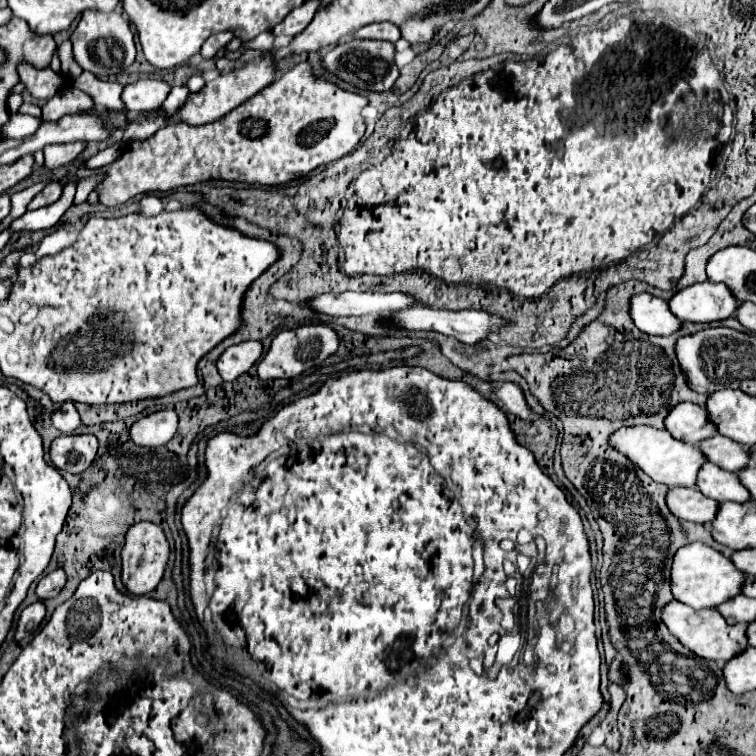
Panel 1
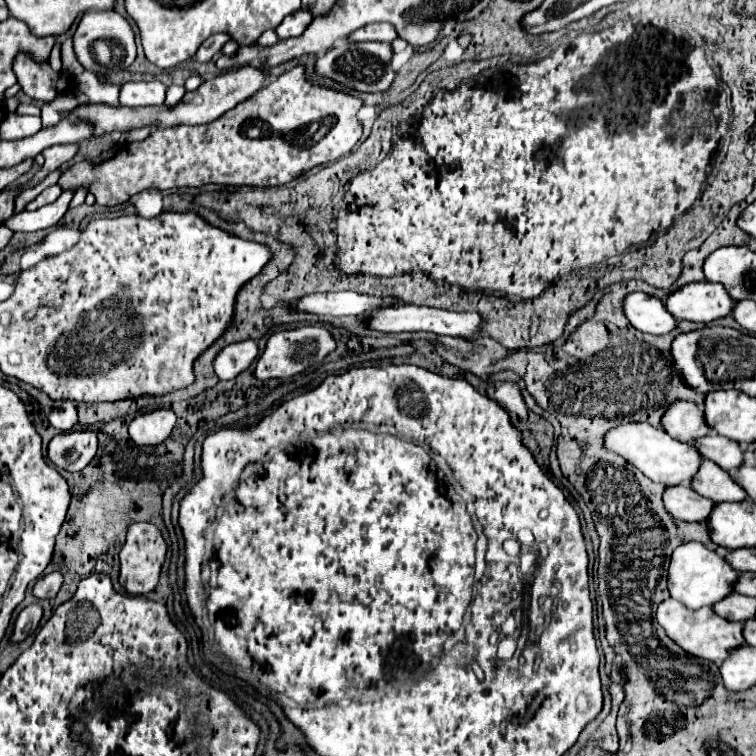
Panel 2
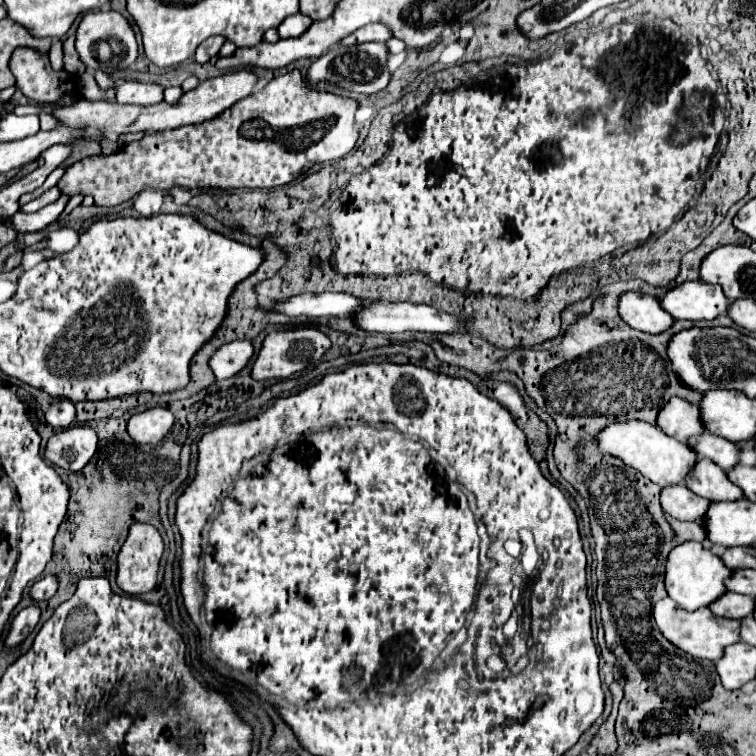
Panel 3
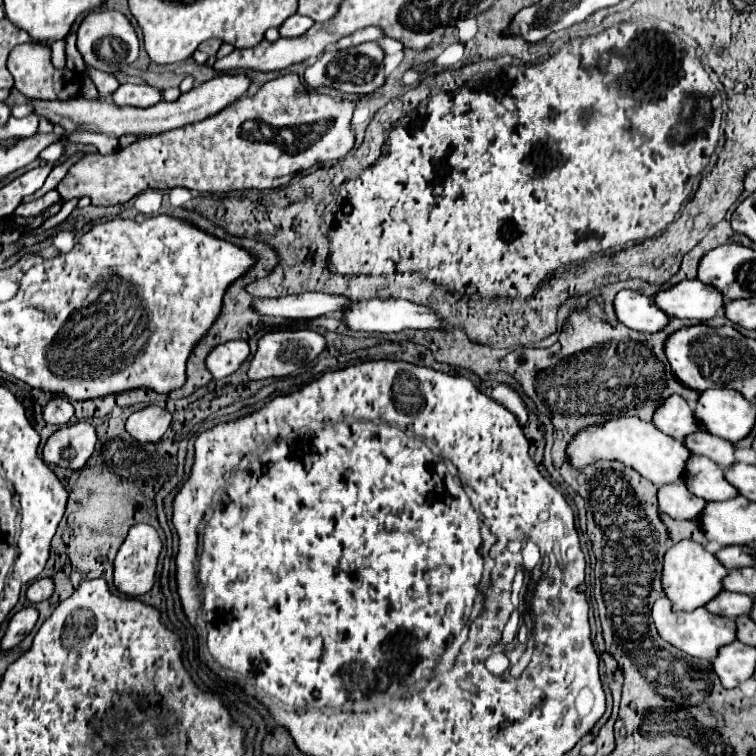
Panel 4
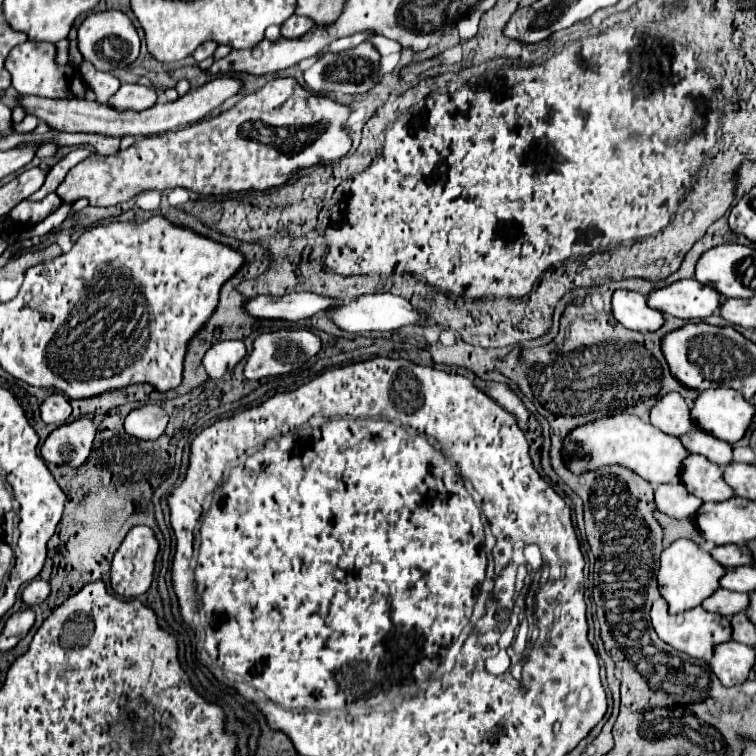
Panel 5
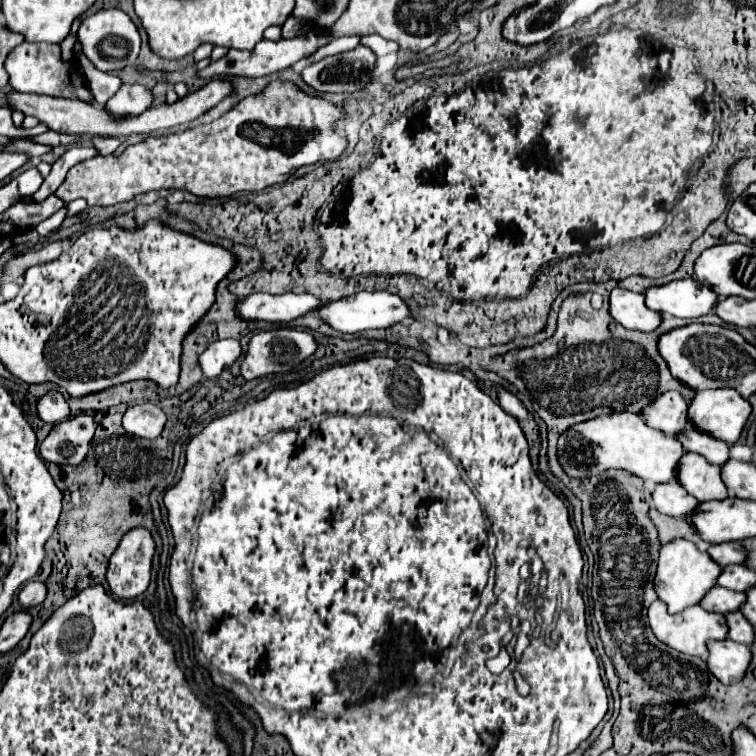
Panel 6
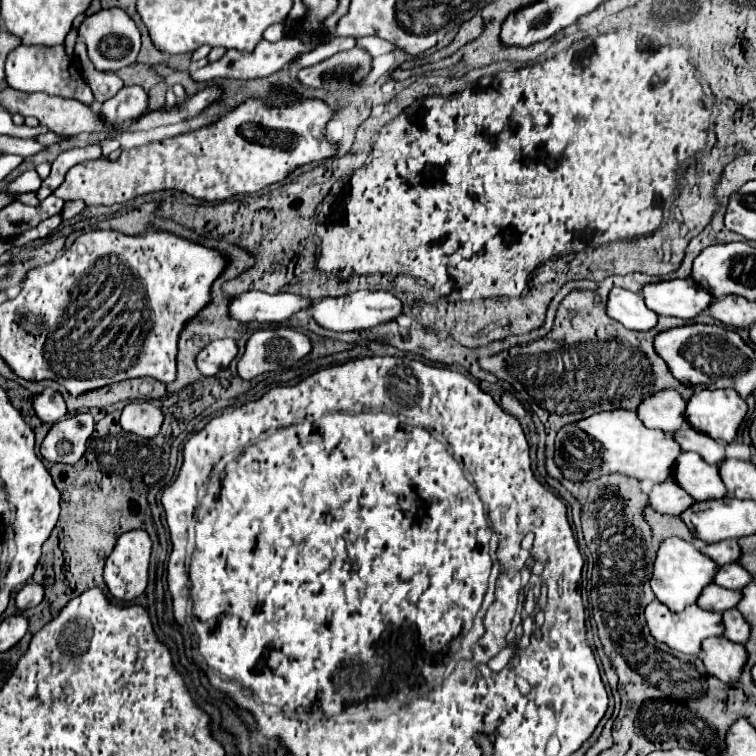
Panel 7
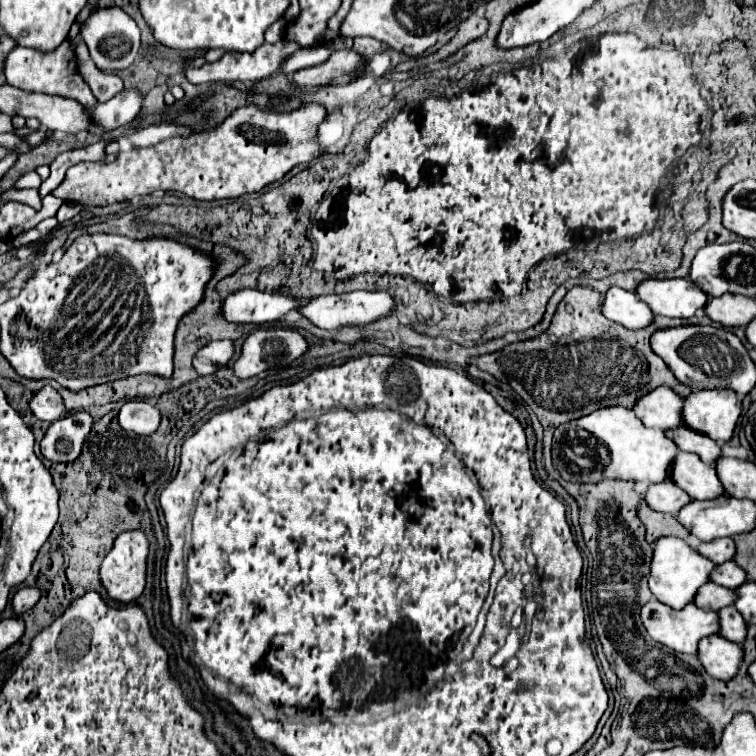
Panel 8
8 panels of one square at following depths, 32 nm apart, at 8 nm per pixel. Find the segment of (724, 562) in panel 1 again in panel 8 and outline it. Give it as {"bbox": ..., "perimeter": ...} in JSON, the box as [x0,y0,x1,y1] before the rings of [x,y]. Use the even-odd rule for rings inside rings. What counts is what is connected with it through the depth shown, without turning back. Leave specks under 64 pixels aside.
{"bbox":[648,536,714,610],"perimeter":[[[662,536],[654,542],[654,548],[652,548],[648,586],[656,600],[680,610],[680,608],[684,608],[684,604],[692,602],[698,588],[704,582],[708,582],[708,574],[712,572],[712,568],[714,568],[714,564],[708,558],[700,556],[684,540],[680,540],[676,536]]]}

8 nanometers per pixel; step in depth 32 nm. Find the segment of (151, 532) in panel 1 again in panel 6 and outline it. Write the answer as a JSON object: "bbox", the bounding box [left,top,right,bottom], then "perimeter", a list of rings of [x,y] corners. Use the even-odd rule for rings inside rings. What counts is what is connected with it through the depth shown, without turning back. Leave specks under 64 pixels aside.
{"bbox":[106,528,154,600],"perimeter":[[[146,528],[126,532],[110,556],[106,580],[110,592],[120,600],[140,596],[150,584],[154,540]]]}

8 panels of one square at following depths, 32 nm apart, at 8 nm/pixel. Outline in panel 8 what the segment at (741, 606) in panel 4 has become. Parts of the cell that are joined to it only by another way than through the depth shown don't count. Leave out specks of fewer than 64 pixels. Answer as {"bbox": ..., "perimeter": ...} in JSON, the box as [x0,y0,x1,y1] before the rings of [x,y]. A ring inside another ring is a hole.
{"bbox":[694,584,734,610],"perimeter":[[[704,584],[696,596],[694,596],[694,604],[698,608],[704,608],[704,610],[720,610],[724,606],[730,606],[734,604],[734,592],[724,588],[724,586],[718,586],[718,584]]]}

